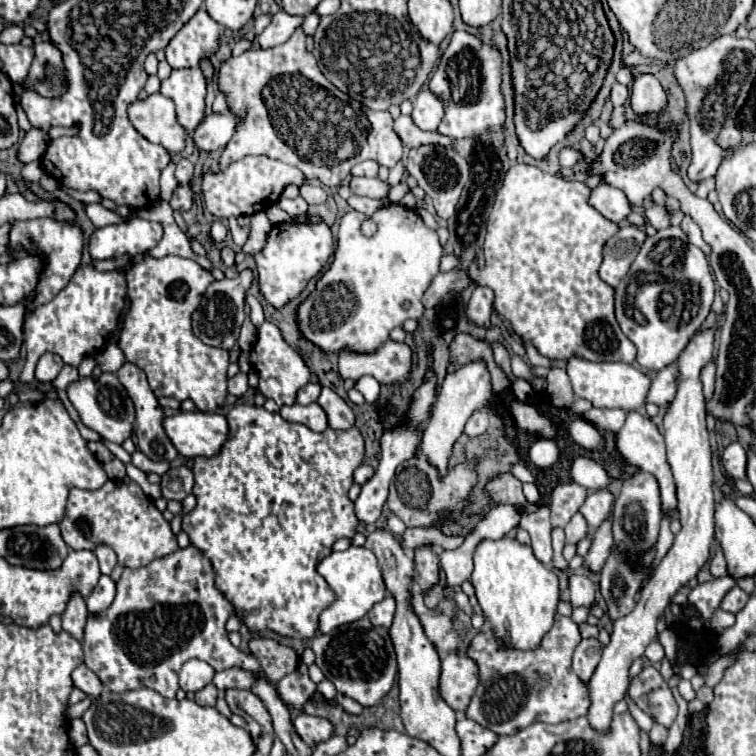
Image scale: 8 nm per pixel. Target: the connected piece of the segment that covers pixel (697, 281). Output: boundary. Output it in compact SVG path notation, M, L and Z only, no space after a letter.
M670 225L646 237L630 271L616 291L616 319L622 333L636 345L644 371L660 371L672 365L690 337L700 329L714 299L714 279L706 255L688 241L680 227Z

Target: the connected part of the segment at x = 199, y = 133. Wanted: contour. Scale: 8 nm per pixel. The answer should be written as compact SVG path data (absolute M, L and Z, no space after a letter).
M232 113L224 115L208 115L202 125L192 133L194 145L198 151L218 151L222 149L230 137L234 135L234 127L240 123Z

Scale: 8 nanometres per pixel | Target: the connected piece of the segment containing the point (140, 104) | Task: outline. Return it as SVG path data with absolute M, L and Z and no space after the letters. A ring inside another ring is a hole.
M154 93L146 99L138 99L128 107L128 119L134 129L148 141L162 145L166 151L176 153L184 149L184 129L176 121L174 101Z

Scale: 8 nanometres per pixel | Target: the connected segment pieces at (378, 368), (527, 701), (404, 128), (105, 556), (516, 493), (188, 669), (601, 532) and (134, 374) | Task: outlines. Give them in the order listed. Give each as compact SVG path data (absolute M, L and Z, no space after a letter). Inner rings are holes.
M386 341L372 355L360 355L360 353L352 353L352 351L342 351L338 355L338 367L340 367L340 377L342 379L354 379L356 381L362 375L372 375L380 385L394 385L394 381L406 381L406 377L410 377L412 349L406 343Z
M556 615L554 627L546 633L546 637L540 643L540 649L536 651L512 651L512 649L500 649L500 643L494 639L490 629L482 629L468 647L468 657L478 665L478 689L470 701L470 707L466 715L480 723L482 727L494 731L496 735L514 735L516 731L532 725L534 721L544 723L562 723L568 719L576 719L586 715L586 709L590 709L590 697L586 697L588 683L580 681L580 677L572 670L572 657L576 645L580 643L580 631L578 625L570 617Z
M400 115L394 121L394 131L400 137L400 141L404 143L404 147L418 147L418 145L446 145L446 147L454 147L454 141L446 135L440 135L438 131L420 131L410 117Z
M98 545L98 547L94 549L94 555L98 557L100 571L102 571L102 573L106 573L106 575L110 575L110 571L114 569L114 565L116 565L116 561L118 561L118 557L116 557L114 549L110 549L108 545Z
M498 473L490 477L484 491L490 495L492 505L512 505L520 513L536 513L540 507L528 503L522 493L522 483L512 473Z
M190 659L188 663L184 663L184 667L180 669L180 689L182 691L200 691L202 687L206 687L214 677L214 669L200 659Z
M610 517L596 529L596 537L592 541L592 549L590 553L584 557L586 559L586 565L592 569L592 571L600 571L608 553L610 553L610 547L614 543L614 537L612 537L612 525L610 525Z
M124 363L116 375L118 375L120 383L126 387L126 391L136 407L136 445L138 445L138 449L154 461L174 461L178 457L178 451L174 449L172 441L166 437L166 433L162 429L162 417L164 417L162 405L158 403L156 395L152 393L152 389L146 381L146 373L142 373L142 369L138 369L136 365Z

